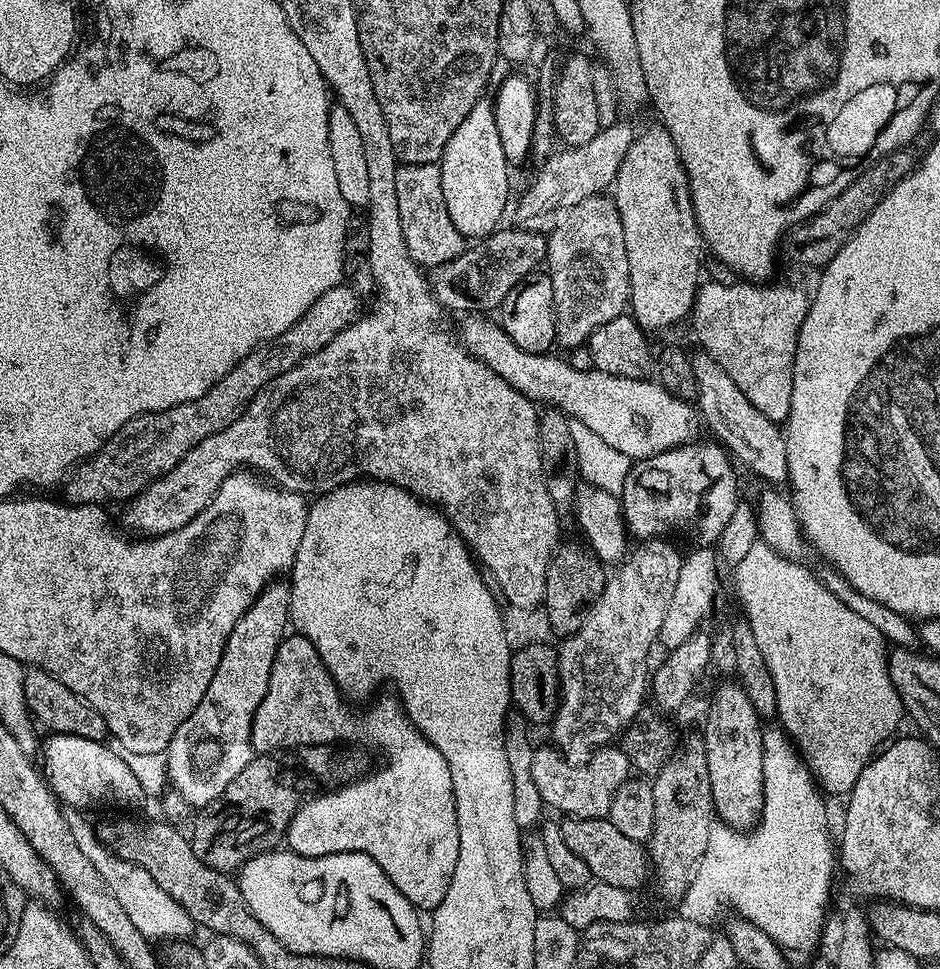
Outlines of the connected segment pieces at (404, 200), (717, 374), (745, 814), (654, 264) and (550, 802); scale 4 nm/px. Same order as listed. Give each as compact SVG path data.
M405 164L397 167L395 188L398 190L398 218L402 222L402 238L415 264L431 269L458 258L466 248L466 238L450 222L446 202L442 198L442 178L436 164Z
M697 351L690 363L696 379L695 407L702 417L703 423L713 432L715 439L737 461L741 460L756 476L764 479L768 486L780 486L788 479L788 463L786 462L785 433L777 421L766 418L750 401L734 386L734 380L704 351Z
M739 682L720 684L712 692L708 717L702 735L706 746L706 762L710 766L710 790L716 816L737 830L748 830L757 823L764 809L764 779L762 778L762 734L760 715L754 710L746 690Z
M653 122L626 150L614 185L616 209L622 218L630 278L630 315L645 333L672 328L692 311L700 277L702 237L692 209L688 175L663 124Z
M605 746L596 749L587 760L573 762L561 756L555 747L538 747L531 753L533 780L538 786L543 803L550 809L557 808L568 818L585 820L605 819L618 786L622 786L630 778L633 771L628 755L620 746Z

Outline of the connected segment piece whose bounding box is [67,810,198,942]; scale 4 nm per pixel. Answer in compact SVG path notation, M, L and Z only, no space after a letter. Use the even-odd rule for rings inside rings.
M76 810L67 813L70 830L74 830L74 838L81 848L82 854L86 854L86 858L90 858L90 863L98 870L98 874L102 874L106 886L110 886L114 898L118 898L122 910L126 910L127 917L134 922L139 933L151 942L158 942L158 940L160 940L159 942L170 942L175 938L191 937L188 935L192 931L197 931L198 926L192 921L190 914L186 914L186 910L182 910L182 906L178 902L174 902L174 898L170 898L170 894L166 894L166 890L162 890L162 886L158 886L158 882L154 882L154 878L150 878L150 874L146 874L146 870L142 870L142 866L138 866L134 862L126 862L115 856L98 839L96 828L88 825L80 816L83 815Z

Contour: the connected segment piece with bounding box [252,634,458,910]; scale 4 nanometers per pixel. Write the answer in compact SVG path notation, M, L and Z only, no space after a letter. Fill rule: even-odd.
M285 635L284 639L280 641L280 649L276 651L276 657L272 663L270 686L266 690L266 698L262 698L262 702L254 714L254 722L252 723L252 750L253 753L263 754L282 748L314 747L316 744L336 746L339 745L339 740L352 739L361 740L368 748L377 748L384 755L384 765L377 772L369 771L367 774L353 780L350 784L325 791L323 794L317 794L301 804L299 810L294 814L294 818L290 822L286 833L287 847L291 851L302 854L303 856L325 856L326 854L338 854L339 852L361 852L362 854L366 854L370 858L374 858L374 862L378 862L378 866L382 866L386 878L390 878L390 882L394 882L394 886L398 886L401 894L416 909L425 910L424 908L428 908L427 910L435 910L442 902L442 898L446 898L446 890L450 890L450 878L454 878L454 866L458 866L458 814L456 813L456 803L454 802L454 782L450 782L450 766L446 766L446 758L442 758L442 750L434 747L415 728L412 724L412 719L405 714L403 704L400 703L395 695L389 694L389 696L382 697L381 700L375 700L371 701L373 704L361 716L356 712L351 712L348 709L350 707L349 701L334 682L330 670L326 670L322 658L318 658L318 650L314 650L314 646L302 635Z

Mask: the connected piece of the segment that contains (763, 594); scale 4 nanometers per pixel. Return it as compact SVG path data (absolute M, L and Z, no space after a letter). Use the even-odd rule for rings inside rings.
M757 542L746 558L734 565L736 596L744 607L743 619L748 621L758 641L758 650L766 658L766 666L770 666L779 723L791 736L817 785L825 793L843 797L852 791L858 774L862 774L881 745L893 735L891 732L899 726L900 719L905 719L906 713L888 673L890 648L884 636L866 618L854 614L846 602L834 598L815 571L804 567L808 566L787 560L769 544Z

